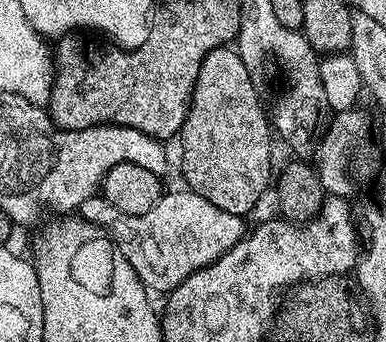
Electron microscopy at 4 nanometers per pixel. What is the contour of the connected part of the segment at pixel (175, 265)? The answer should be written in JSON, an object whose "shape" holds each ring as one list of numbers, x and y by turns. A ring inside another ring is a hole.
{"shape":[[186,187,180,189,180,193,164,192,158,203,145,211,145,215,125,215,102,195,85,199,77,210,82,220,106,229,118,256,127,260,129,267,137,273,137,279,141,279,152,294,170,293,186,277,225,255,225,251,232,249,245,235,243,217,221,211,221,207,213,207,209,199]]}

